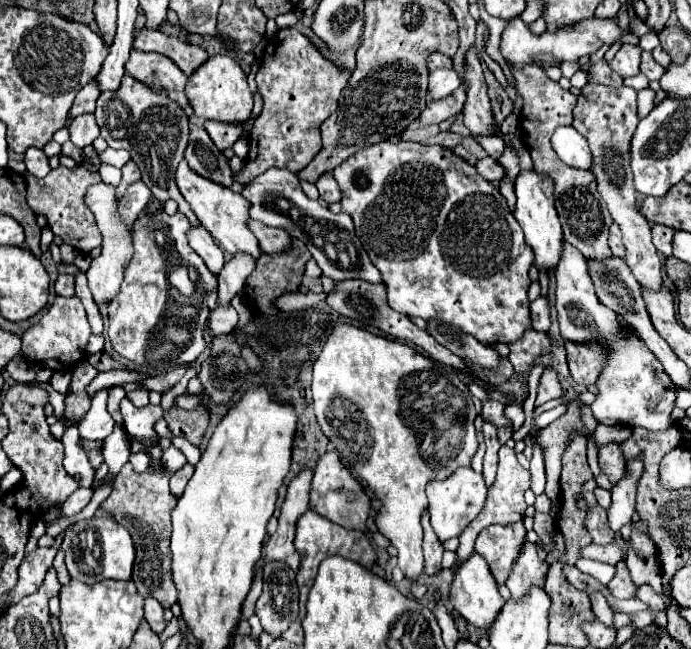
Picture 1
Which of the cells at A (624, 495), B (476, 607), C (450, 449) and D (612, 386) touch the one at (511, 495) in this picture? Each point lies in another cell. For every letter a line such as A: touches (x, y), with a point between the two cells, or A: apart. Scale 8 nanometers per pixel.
A: apart
B: touches (467, 557)
C: apart
D: apart

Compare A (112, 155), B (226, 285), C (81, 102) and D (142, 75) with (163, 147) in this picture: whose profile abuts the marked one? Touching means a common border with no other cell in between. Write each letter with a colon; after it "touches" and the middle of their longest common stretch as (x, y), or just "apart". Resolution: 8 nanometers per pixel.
A: touches (119, 149)
B: apart
C: touches (96, 102)
D: touches (154, 90)

